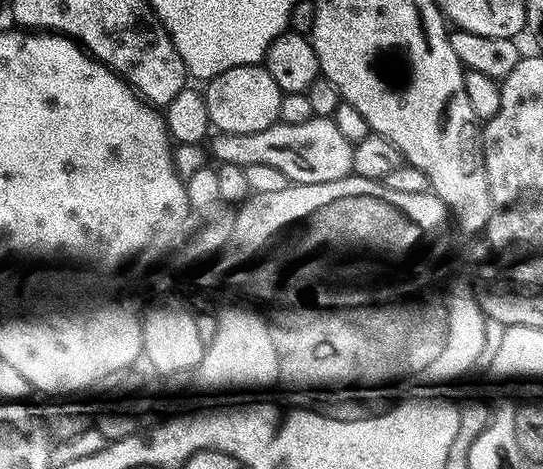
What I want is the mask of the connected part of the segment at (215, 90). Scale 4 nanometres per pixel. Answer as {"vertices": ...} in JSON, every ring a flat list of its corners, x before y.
{"vertices":[[265,64,228,67,220,75,205,82,204,96,210,124,220,133,248,135,252,131,264,131,279,120,283,91,276,87,276,79,268,75]]}

